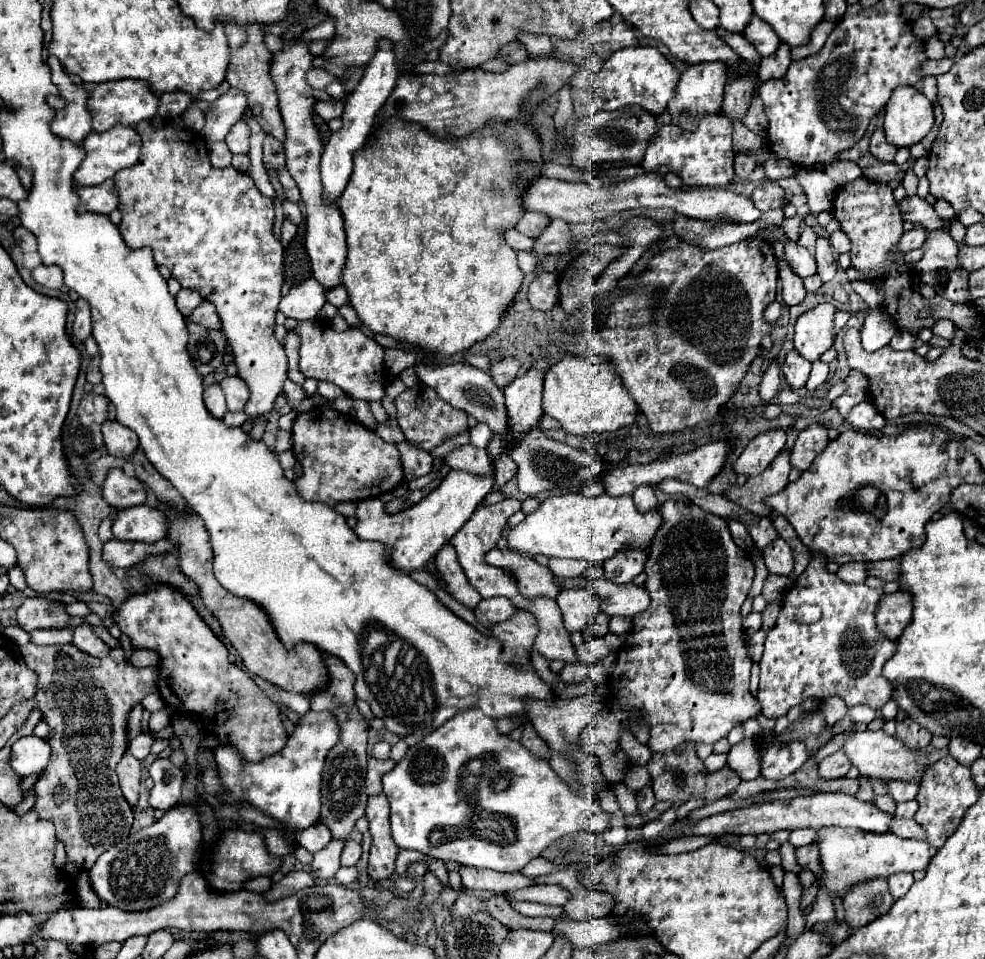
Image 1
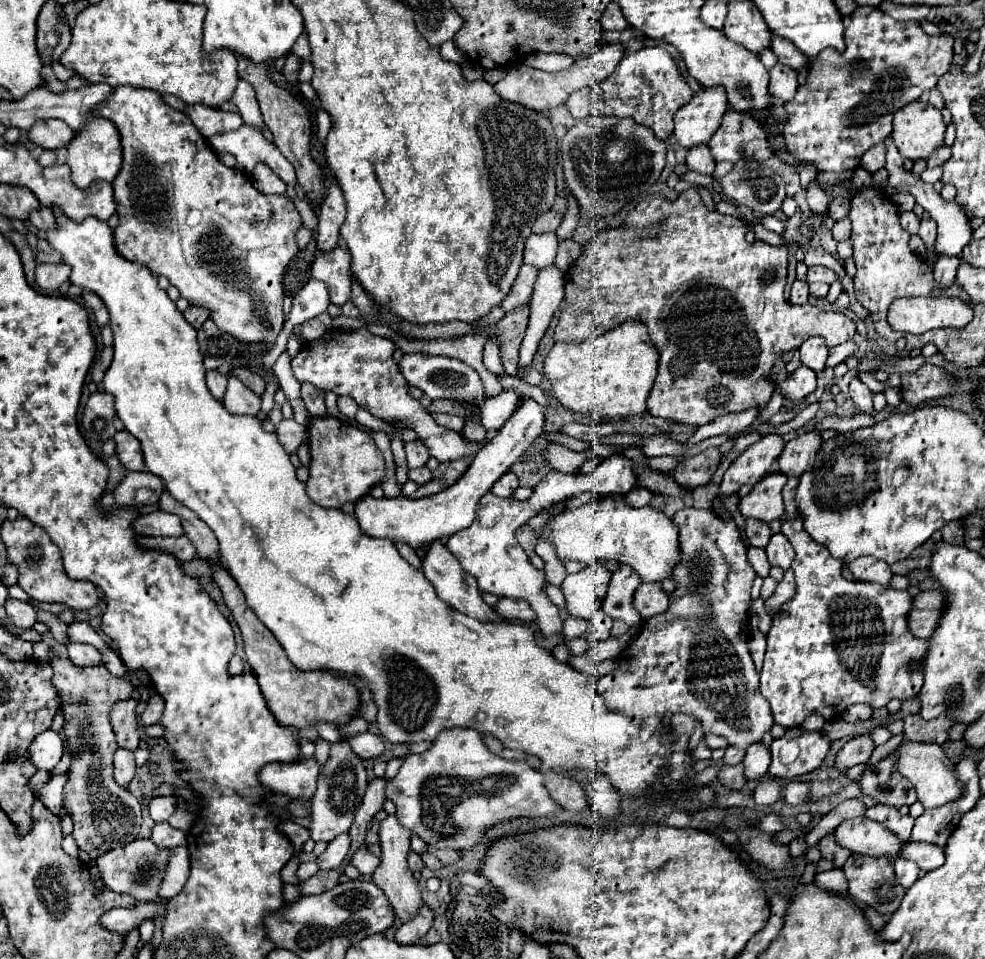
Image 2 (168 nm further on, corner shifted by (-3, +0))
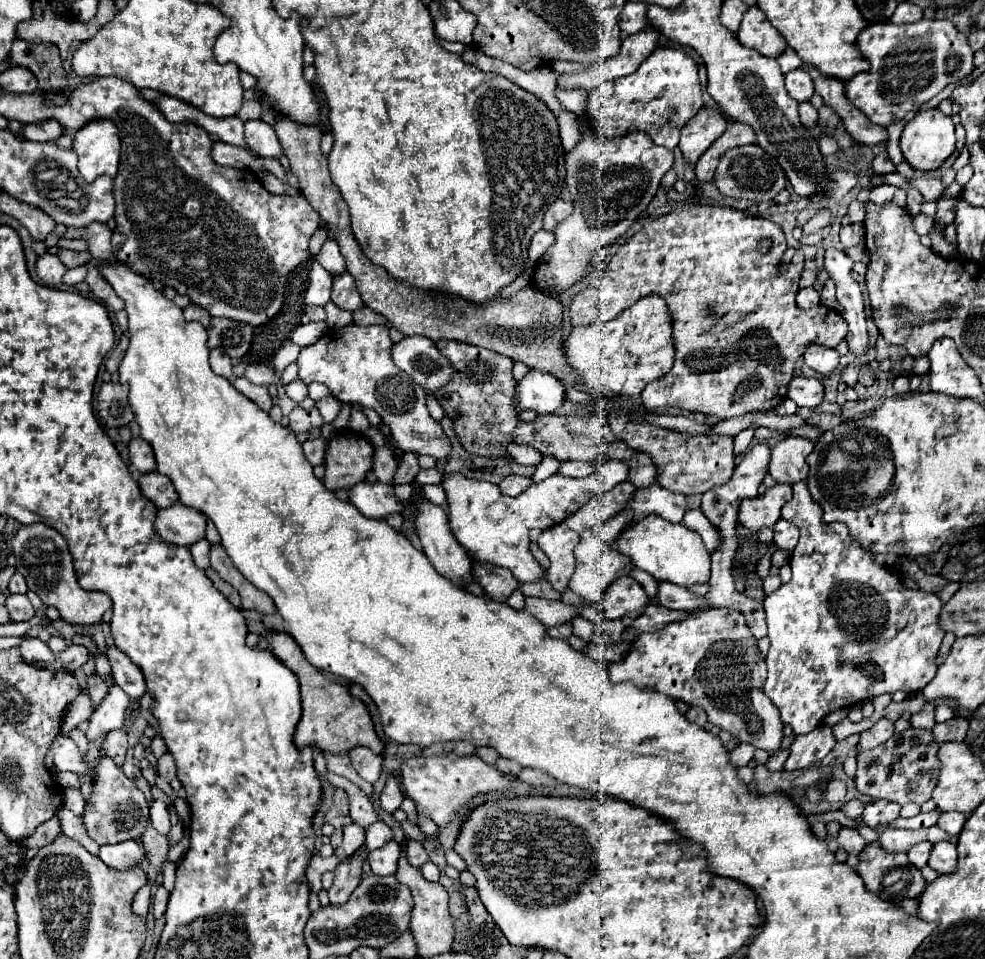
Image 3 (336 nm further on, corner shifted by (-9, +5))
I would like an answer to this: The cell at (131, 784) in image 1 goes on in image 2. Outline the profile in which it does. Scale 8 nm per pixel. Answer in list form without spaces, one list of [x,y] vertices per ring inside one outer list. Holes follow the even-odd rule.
[[[117,749],[115,751],[115,757],[113,757],[113,773],[115,773],[115,781],[121,785],[121,787],[127,787],[129,781],[133,779],[135,775],[135,757],[133,757],[133,751],[127,751],[127,749]]]

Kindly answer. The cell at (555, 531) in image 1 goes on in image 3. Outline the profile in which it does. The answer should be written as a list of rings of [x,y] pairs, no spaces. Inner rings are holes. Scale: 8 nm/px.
[[[649,514],[637,522],[631,522],[613,542],[613,550],[625,554],[633,564],[649,572],[657,582],[673,582],[677,586],[691,586],[709,580],[709,554],[701,542],[701,536],[687,526],[671,524],[657,514]]]

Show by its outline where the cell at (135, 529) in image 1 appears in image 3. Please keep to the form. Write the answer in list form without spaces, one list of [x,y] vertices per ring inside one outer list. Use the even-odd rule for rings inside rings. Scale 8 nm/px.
[[[177,504],[177,544],[191,546],[201,538],[205,538],[205,516],[195,508]]]

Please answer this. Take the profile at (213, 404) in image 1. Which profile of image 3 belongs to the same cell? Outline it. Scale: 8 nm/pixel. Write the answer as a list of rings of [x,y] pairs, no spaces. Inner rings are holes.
[[[211,350],[209,364],[211,364],[211,370],[215,374],[219,374],[219,376],[223,376],[227,380],[233,380],[235,378],[233,376],[233,370],[231,370],[231,358],[227,354],[223,354],[221,350]]]

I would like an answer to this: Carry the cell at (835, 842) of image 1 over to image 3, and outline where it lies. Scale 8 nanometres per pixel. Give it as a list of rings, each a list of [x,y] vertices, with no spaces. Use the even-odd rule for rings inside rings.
[[[943,840],[943,842],[933,844],[931,856],[929,856],[929,866],[933,870],[937,870],[939,874],[953,872],[955,866],[957,866],[957,850],[955,850],[955,844],[949,842],[949,840]]]

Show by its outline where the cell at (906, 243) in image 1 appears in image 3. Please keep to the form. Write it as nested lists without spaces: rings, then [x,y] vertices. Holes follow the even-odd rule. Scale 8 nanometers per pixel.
[[[941,198],[941,200],[937,202],[935,222],[937,222],[941,228],[949,226],[949,224],[953,222],[953,218],[955,218],[955,212],[953,212],[953,200],[955,200],[955,198]]]

